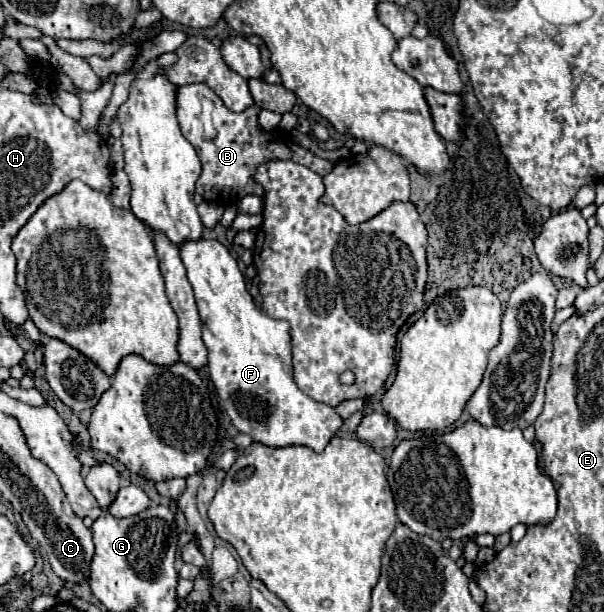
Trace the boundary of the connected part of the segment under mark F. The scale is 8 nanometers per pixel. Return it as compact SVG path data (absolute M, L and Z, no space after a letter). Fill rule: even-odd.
M197 239L197 241L181 241L179 255L187 269L189 283L195 293L195 303L199 309L199 317L203 323L203 341L209 349L209 375L215 383L221 403L231 417L233 425L249 435L253 441L259 441L269 447L287 447L287 445L305 445L313 451L323 451L325 445L335 437L343 419L335 413L333 407L325 403L317 403L307 397L293 381L291 375L291 333L289 323L267 317L261 309L255 307L247 287L243 273L237 267L237 261L231 257L225 245L213 239Z

